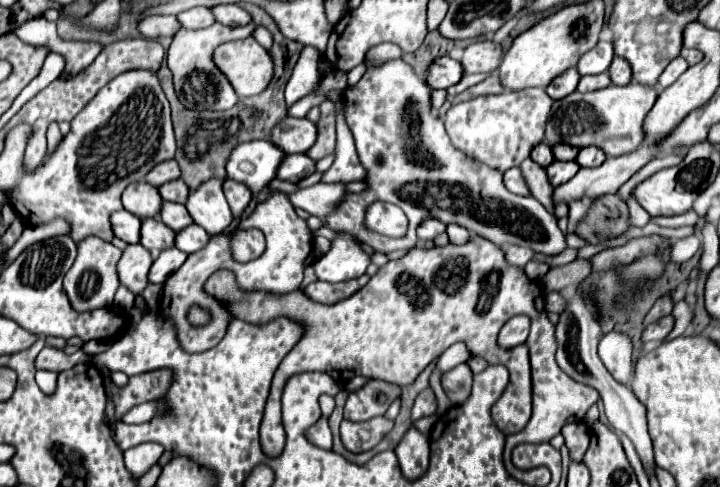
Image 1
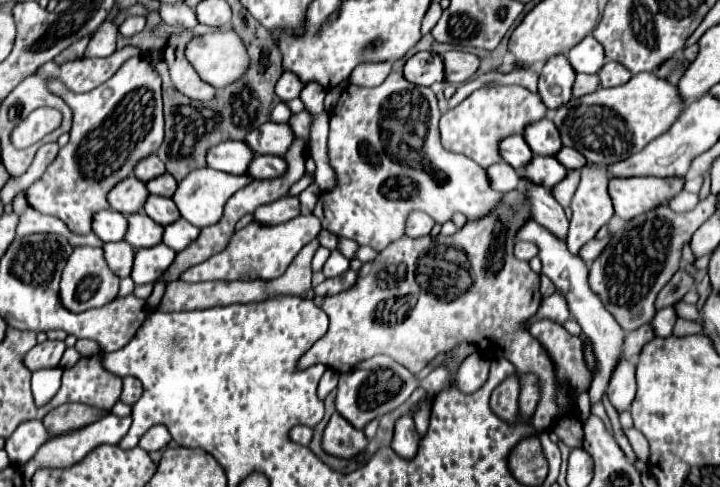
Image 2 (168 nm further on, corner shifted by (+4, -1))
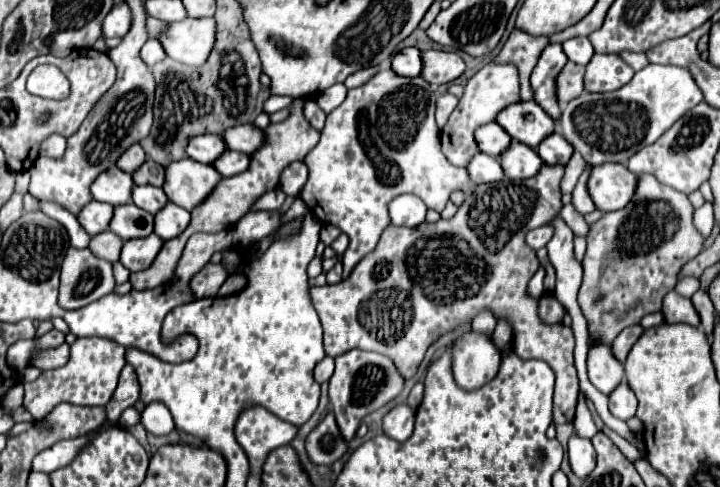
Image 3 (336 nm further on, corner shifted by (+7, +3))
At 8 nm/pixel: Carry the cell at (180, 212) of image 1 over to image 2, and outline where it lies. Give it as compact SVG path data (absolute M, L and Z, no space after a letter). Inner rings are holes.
M150 195L146 205L144 205L144 211L150 219L154 219L156 223L160 223L162 227L174 223L180 219L180 213L176 209L176 203L168 197L156 197L156 195Z

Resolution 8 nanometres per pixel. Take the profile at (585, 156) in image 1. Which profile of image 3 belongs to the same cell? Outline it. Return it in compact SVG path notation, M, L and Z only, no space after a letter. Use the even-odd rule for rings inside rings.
M551 133L549 137L545 137L545 141L541 141L537 153L547 165L565 165L571 159L573 147L565 141L565 137L561 137L561 133Z

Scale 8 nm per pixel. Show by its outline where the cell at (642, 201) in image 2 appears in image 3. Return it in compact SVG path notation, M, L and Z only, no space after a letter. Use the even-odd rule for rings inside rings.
M595 165L589 173L589 195L599 211L623 209L637 185L637 175L623 165Z

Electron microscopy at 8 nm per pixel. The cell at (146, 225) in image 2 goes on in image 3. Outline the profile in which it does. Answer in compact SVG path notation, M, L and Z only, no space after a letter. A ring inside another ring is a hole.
M133 203L117 205L113 211L109 229L117 233L123 241L129 241L135 237L147 237L149 233L153 233L153 215L139 209Z

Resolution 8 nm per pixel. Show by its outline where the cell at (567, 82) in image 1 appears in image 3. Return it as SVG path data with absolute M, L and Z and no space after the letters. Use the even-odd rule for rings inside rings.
M551 43L543 49L543 53L535 65L535 71L531 73L531 89L535 93L535 101L555 121L559 121L559 117L561 117L561 109L559 109L557 97L555 97L555 79L565 63L567 63L567 57L565 57L561 45Z

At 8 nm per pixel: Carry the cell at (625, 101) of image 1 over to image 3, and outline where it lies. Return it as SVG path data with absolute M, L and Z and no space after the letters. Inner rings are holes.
M647 65L621 89L611 93L583 93L567 103L561 119L561 135L587 163L627 163L641 147L655 143L683 113L703 101L693 75L685 67Z

